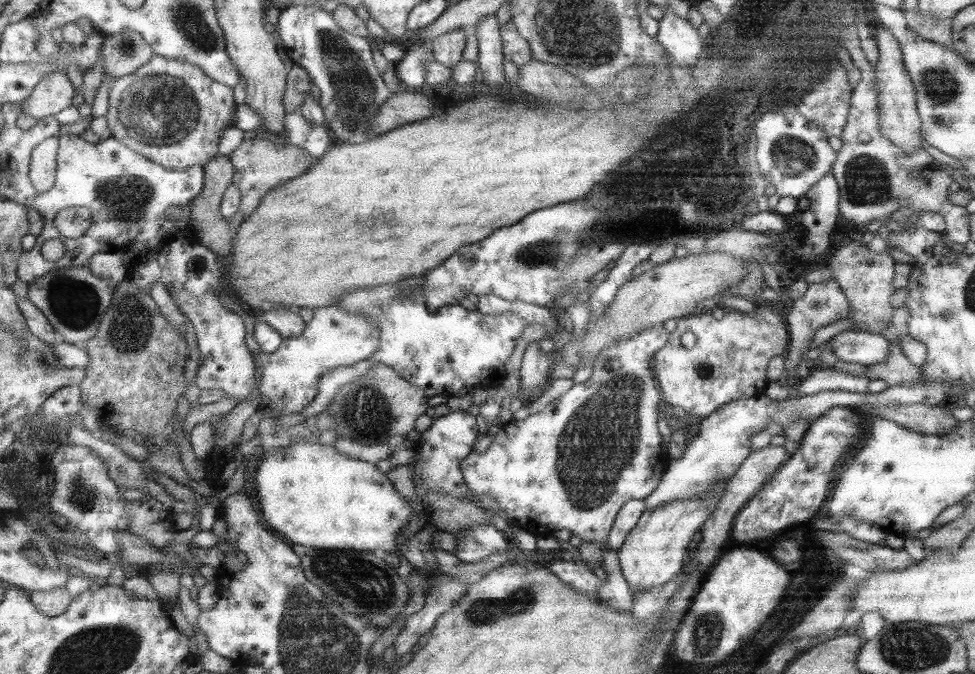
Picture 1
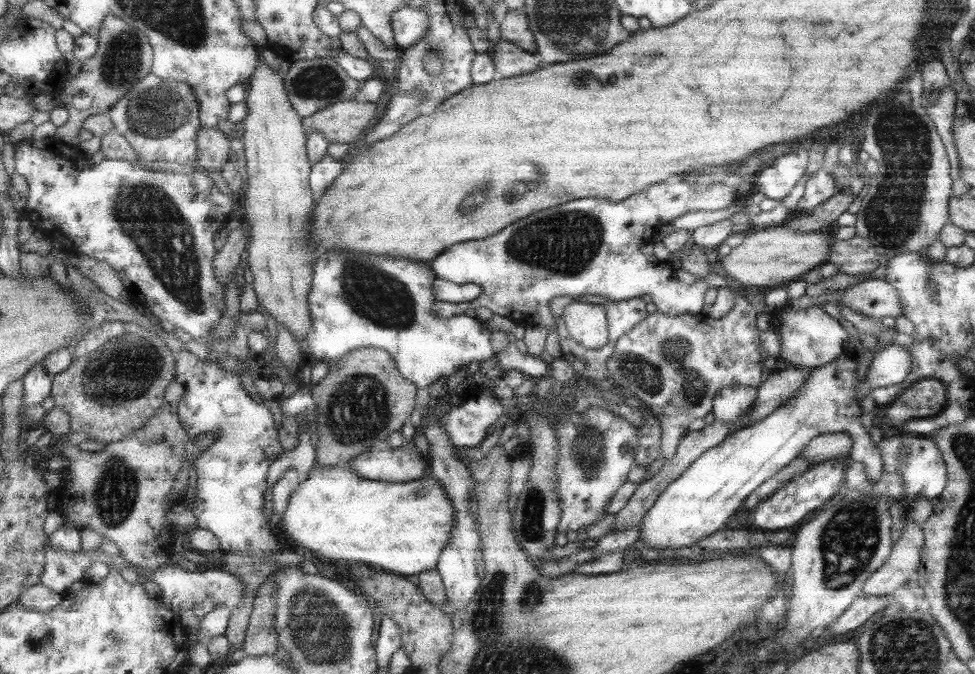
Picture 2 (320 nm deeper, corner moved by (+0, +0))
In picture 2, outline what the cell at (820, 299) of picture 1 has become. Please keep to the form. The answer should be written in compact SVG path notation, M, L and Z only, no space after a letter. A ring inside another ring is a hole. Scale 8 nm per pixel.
M879 277L865 278L855 285L838 290L828 299L871 319L901 317L903 313L896 290Z

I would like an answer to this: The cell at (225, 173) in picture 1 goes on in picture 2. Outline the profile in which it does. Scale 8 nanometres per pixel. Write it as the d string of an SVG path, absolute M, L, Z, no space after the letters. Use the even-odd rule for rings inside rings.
M202 125L198 132L198 155L195 165L204 171L221 172L232 155L231 139L219 128Z

